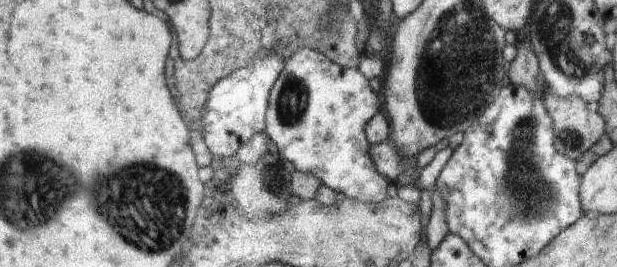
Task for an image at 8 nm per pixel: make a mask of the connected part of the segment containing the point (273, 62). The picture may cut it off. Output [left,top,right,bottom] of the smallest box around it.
[201,55,282,162]

